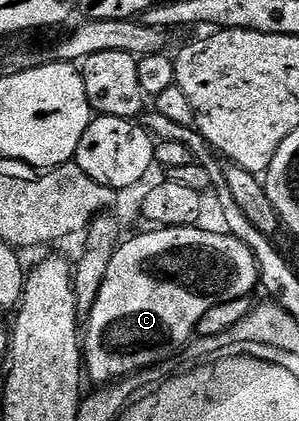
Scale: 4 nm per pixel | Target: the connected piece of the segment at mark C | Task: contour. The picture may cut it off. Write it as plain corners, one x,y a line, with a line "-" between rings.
189,226
186,228
162,228
153,227
152,232
144,232
141,236
132,236
123,241
117,248
114,258
110,258
110,270
106,270
105,281
102,282
101,290
98,292
97,301
94,302
93,312
87,323
82,328
82,368
96,386
111,386
127,377
134,376
138,372
151,370
165,360
173,359
177,354
188,347
194,336
194,322
206,314
206,310
214,310
214,306
234,302
251,297
252,291
257,291
260,283
260,267
256,264
255,254
250,246
243,244
238,238
229,235
227,231
207,232
201,226

